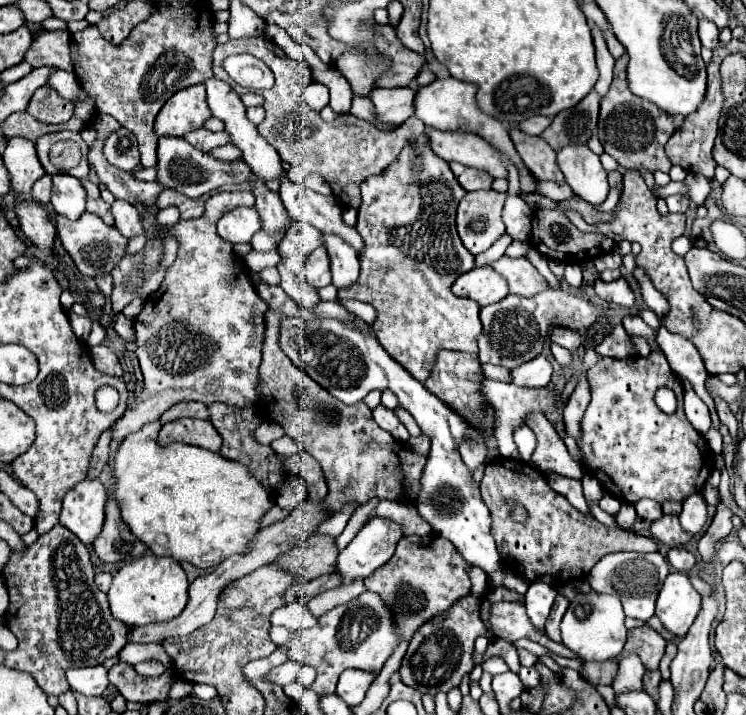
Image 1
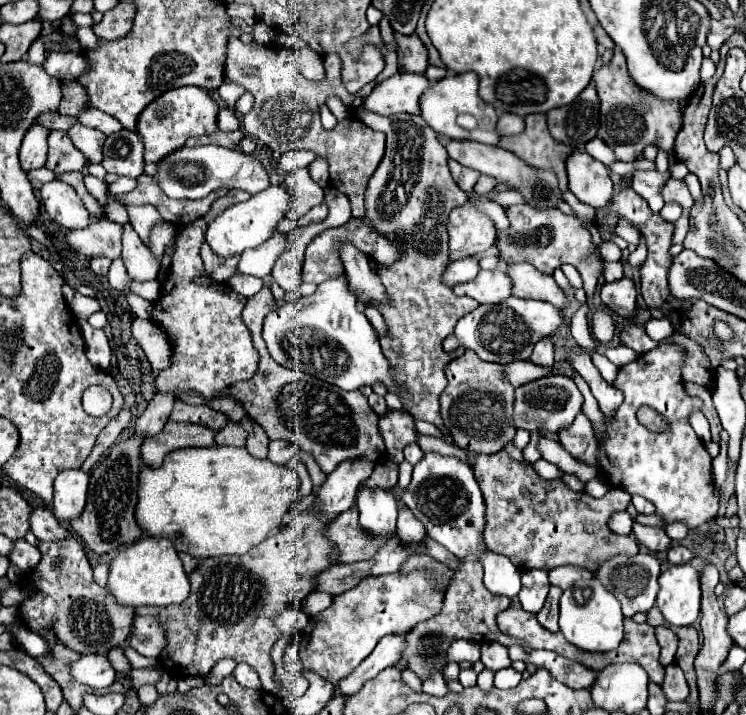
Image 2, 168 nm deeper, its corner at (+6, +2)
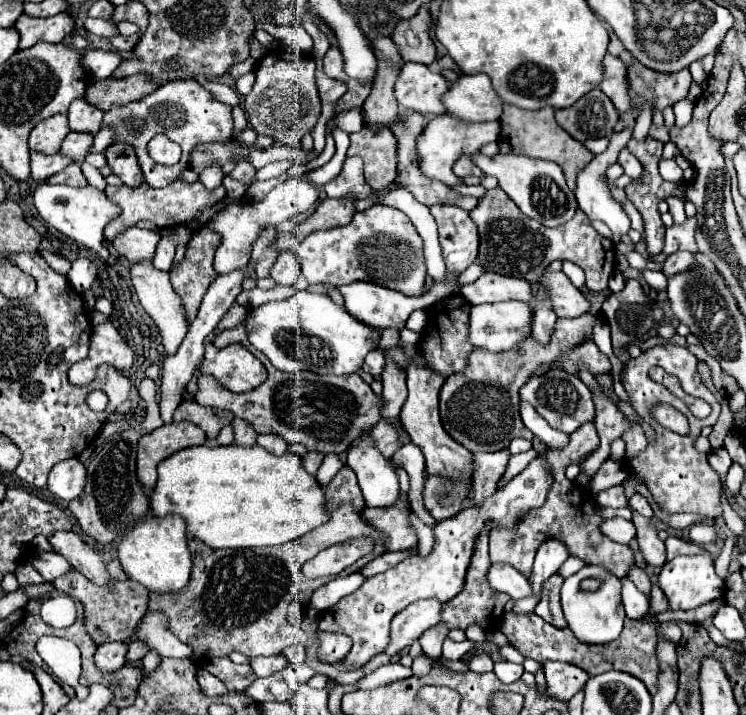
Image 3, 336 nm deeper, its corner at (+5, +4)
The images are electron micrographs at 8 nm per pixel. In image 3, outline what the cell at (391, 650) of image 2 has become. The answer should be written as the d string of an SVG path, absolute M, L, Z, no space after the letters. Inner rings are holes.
M417 600L401 610L391 622L391 642L385 648L387 656L397 656L409 648L427 628L439 624L441 604L437 600Z

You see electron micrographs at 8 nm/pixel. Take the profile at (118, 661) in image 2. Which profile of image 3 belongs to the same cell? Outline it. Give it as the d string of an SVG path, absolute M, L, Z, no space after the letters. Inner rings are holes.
M133 640L133 642L129 642L129 646L127 646L127 662L129 662L129 664L141 662L141 658L143 658L147 652L149 652L149 648L147 648L143 642Z

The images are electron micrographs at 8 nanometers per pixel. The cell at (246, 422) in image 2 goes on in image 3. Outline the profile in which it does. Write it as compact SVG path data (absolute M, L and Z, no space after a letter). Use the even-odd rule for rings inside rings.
M234 418L231 425L234 428L236 444L245 447L256 444L257 433L250 424L242 419Z

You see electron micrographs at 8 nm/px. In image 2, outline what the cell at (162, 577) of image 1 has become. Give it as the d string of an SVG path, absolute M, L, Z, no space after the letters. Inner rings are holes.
M140 538L110 564L108 590L124 606L170 606L182 604L190 594L190 582L176 548L168 538Z

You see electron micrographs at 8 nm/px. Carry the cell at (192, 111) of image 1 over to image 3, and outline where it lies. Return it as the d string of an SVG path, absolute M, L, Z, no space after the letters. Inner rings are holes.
M175 80L175 82L167 82L161 88L157 88L155 92L151 92L149 96L143 96L141 100L135 100L127 106L115 106L113 110L109 110L103 118L105 124L113 126L115 138L119 142L127 142L131 146L135 146L137 152L137 160L139 166L143 170L145 182L151 184L153 188L161 188L167 186L171 182L175 182L179 178L179 174L189 168L189 154L191 150L201 144L201 142L215 142L215 140L229 140L233 136L233 118L231 118L231 106L217 102L197 80ZM129 118L137 118L143 120L143 126L139 130L129 128L127 120ZM155 134L167 134L167 138L171 138L173 142L177 142L183 150L183 156L177 164L173 166L161 166L157 162L153 162L147 154L147 142L155 136Z

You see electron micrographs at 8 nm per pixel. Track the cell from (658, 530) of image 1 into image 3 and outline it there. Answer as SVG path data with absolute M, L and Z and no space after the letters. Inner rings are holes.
M633 512L633 524L637 526L637 542L649 566L663 566L665 564L665 544L657 534L657 526L651 518Z

